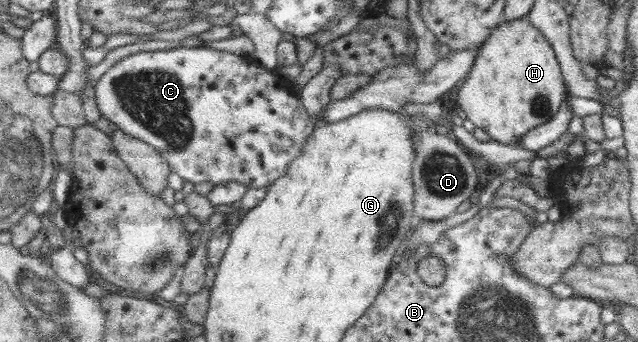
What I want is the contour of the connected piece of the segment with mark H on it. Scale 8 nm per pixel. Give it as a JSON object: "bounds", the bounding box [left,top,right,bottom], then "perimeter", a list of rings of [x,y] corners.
{"bounds":[455,18,567,145],"perimeter":[[[517,18],[502,20],[489,31],[464,82],[456,90],[455,102],[465,118],[484,130],[490,140],[516,145],[527,130],[550,120],[567,98],[552,47],[534,25]]]}

